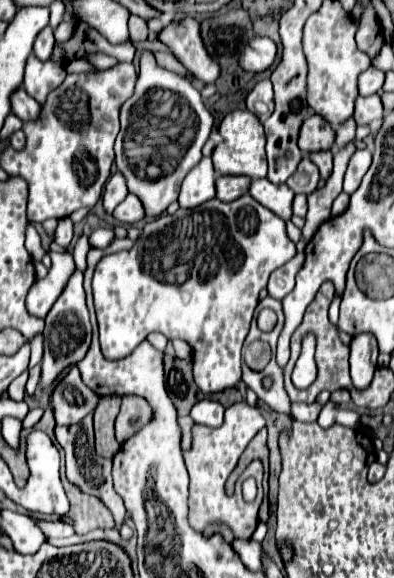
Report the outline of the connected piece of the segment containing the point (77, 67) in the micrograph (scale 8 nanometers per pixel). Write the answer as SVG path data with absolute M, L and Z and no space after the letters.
M75 60L67 65L65 68L66 72L69 74L73 73L86 73L87 72L96 72L95 68L91 66L87 61L85 60Z

